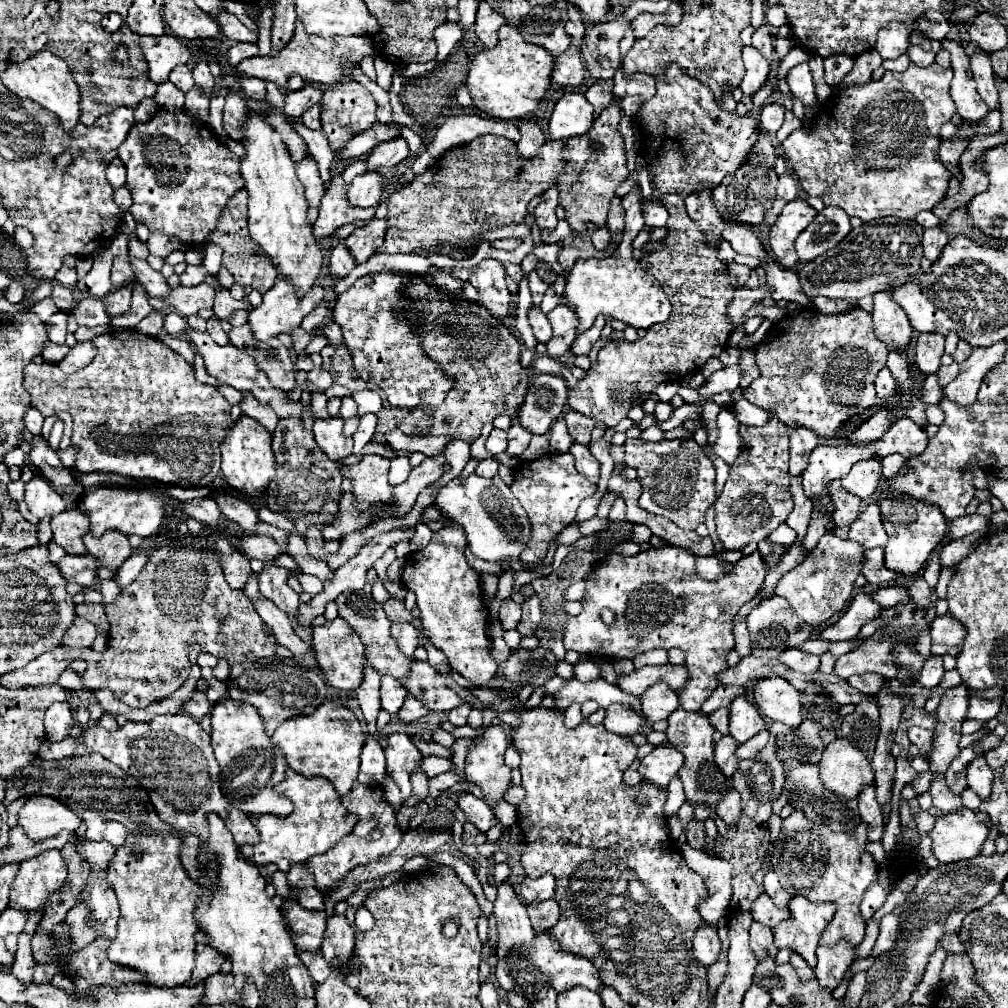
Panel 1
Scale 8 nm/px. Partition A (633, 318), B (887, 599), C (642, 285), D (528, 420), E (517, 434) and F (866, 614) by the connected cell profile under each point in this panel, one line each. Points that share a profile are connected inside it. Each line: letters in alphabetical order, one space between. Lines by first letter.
A C
B
D
E
F

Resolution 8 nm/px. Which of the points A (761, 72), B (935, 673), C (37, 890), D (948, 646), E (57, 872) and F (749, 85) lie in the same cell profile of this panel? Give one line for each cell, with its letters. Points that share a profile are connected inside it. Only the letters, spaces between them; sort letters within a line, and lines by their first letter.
A F
B
C E
D

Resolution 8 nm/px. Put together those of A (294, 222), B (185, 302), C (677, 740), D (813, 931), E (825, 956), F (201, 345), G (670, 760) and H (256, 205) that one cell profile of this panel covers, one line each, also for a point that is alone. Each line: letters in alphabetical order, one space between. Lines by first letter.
A H
B
C
D
E
F
G

